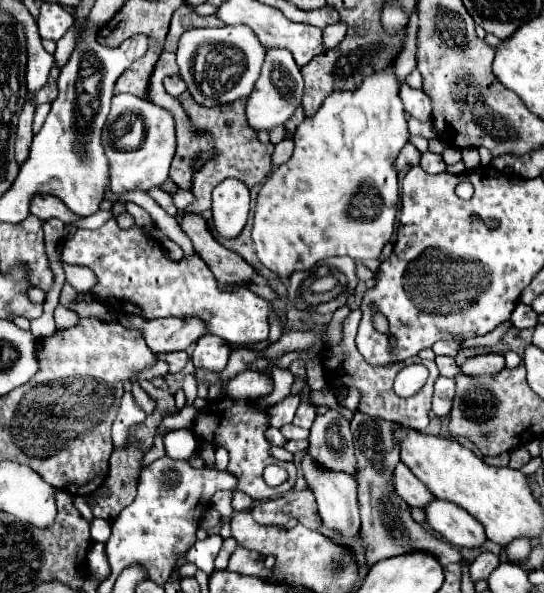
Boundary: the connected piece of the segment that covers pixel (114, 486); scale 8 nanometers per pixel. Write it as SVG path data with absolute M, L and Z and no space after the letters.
M143 381L141 387L149 393L149 397L155 401L155 411L147 415L147 419L139 425L131 425L129 431L127 431L127 443L123 447L115 447L113 453L111 453L111 467L109 467L109 477L107 477L107 485L109 487L109 495L105 493L95 493L93 495L93 515L95 517L101 517L101 519L107 519L107 521L113 521L119 511L123 511L123 507L129 507L137 495L137 479L139 479L139 471L143 467L143 457L145 453L153 447L153 439L157 435L157 427L161 425L161 421L167 417L167 415L177 415L179 409L175 407L175 399L171 393L167 391L161 391L161 389L155 389L151 387L151 381Z

